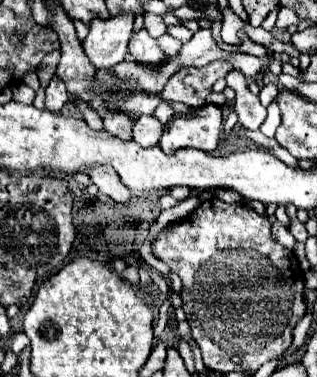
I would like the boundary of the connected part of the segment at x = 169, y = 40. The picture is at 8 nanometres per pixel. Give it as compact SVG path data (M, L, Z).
M163 34L161 38L157 38L157 42L163 46L163 52L165 52L167 56L177 56L179 50L181 50L181 42L179 42L177 38L169 36L169 34Z

